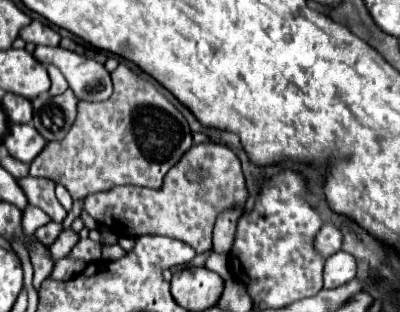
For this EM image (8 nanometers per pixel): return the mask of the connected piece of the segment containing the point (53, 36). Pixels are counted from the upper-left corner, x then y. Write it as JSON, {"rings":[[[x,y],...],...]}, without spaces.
{"rings":[[[34,20],[28,26],[24,26],[20,30],[20,38],[24,42],[32,42],[36,46],[40,46],[40,44],[42,46],[58,46],[58,42],[60,42],[60,34],[56,30],[52,30],[50,26],[38,22],[38,20]]]}

